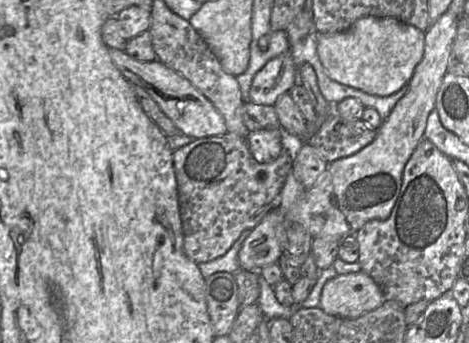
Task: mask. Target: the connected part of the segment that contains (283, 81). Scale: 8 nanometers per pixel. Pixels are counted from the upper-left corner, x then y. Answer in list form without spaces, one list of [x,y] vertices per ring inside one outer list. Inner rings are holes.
[[[288,51],[271,60],[254,76],[249,90],[250,102],[274,106],[295,85],[295,63]]]

